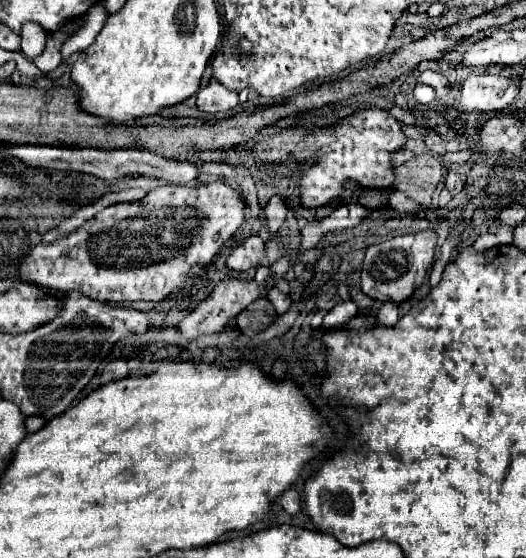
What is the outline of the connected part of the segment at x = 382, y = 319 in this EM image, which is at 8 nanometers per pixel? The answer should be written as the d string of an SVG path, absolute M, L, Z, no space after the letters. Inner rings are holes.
M384 303L378 311L378 323L380 325L394 326L399 318L399 309L396 303Z

